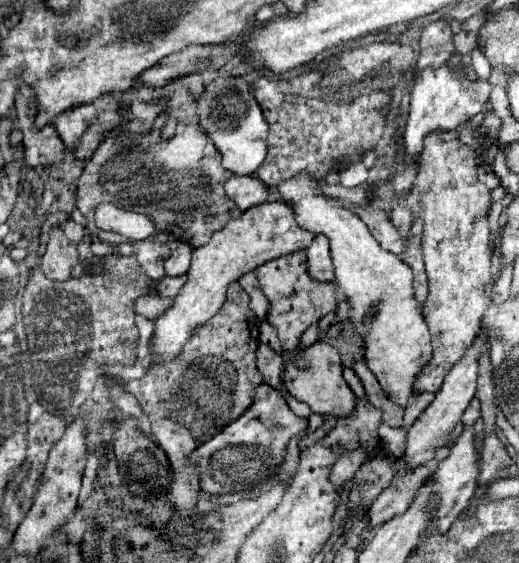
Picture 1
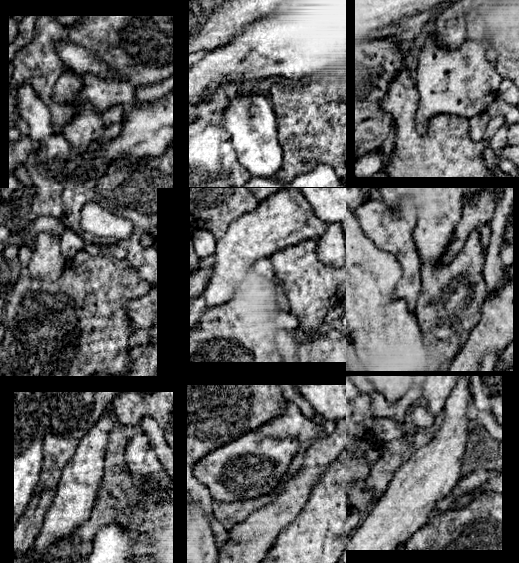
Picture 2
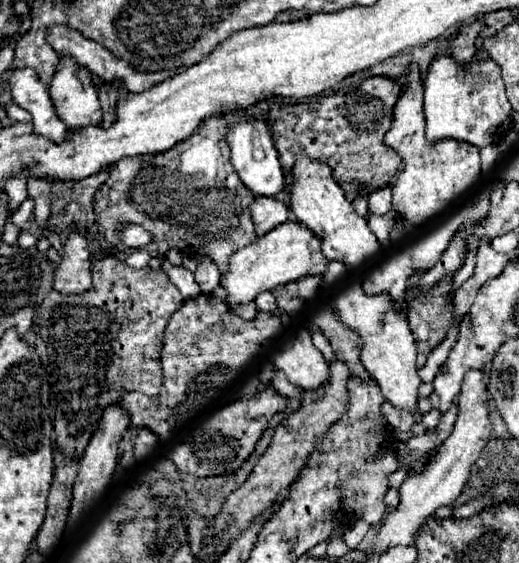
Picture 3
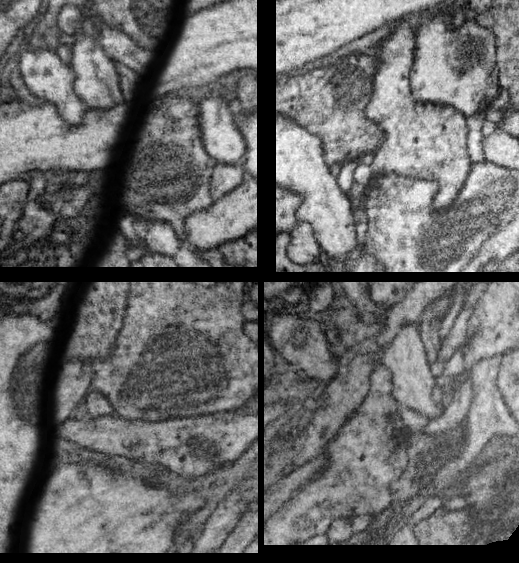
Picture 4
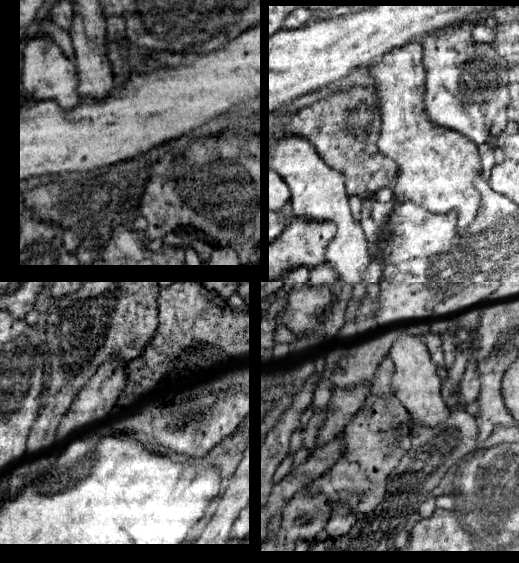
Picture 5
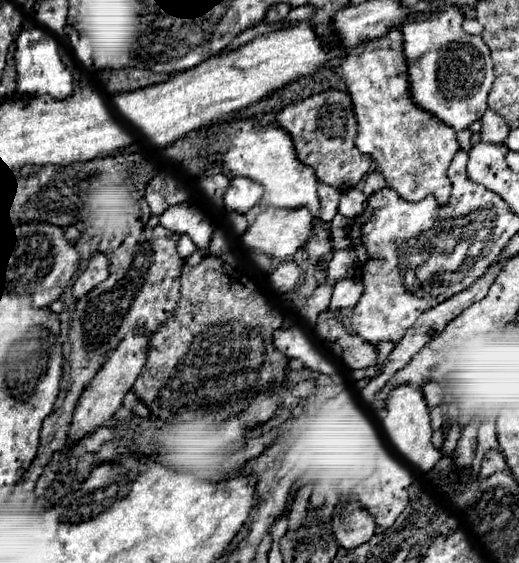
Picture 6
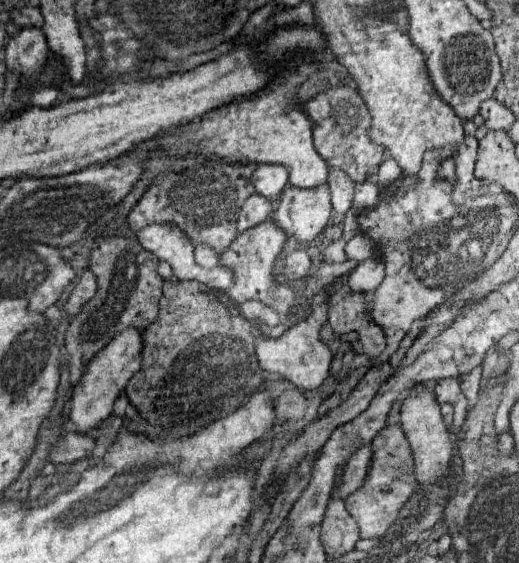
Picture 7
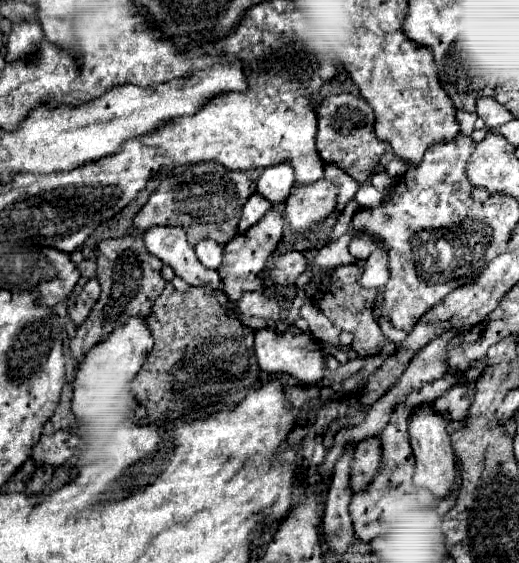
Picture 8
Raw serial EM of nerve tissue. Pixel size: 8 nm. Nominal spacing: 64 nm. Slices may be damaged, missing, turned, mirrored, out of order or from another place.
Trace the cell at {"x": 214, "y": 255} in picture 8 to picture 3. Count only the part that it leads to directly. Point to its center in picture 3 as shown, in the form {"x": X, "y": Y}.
{"x": 209, "y": 276}

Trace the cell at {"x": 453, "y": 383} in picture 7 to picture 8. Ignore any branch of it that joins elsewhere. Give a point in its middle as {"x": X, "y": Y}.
{"x": 456, "y": 402}

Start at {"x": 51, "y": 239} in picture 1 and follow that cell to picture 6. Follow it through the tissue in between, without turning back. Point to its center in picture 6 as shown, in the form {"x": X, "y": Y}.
{"x": 98, "y": 268}

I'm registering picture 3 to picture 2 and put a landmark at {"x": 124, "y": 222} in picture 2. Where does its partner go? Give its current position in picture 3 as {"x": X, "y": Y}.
{"x": 151, "y": 233}

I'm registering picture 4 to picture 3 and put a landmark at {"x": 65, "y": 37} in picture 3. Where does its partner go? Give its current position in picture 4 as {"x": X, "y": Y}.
{"x": 81, "y": 22}

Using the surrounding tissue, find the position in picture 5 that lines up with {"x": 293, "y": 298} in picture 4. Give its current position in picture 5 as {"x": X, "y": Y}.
{"x": 316, "y": 332}

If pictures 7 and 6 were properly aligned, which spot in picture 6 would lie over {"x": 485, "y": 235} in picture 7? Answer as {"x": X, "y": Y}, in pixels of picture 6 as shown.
{"x": 476, "y": 243}

